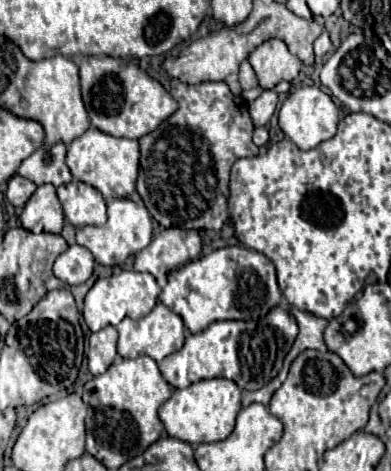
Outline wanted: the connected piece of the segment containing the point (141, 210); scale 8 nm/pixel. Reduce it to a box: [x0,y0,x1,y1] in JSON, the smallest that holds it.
[76,198,152,266]

